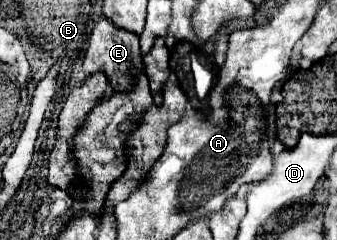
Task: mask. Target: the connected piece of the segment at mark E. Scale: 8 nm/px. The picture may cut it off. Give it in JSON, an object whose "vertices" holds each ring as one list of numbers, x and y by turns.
{"vertices":[[101,17,99,23,95,25,93,33,91,33,83,71,85,71,85,75,93,75,95,71,103,71,109,79,109,85,115,91,127,91,127,87,131,87,131,71,133,69,143,71,143,59,141,57,143,55,141,55,141,49,139,49,139,37,135,33,117,29,109,19]]}

